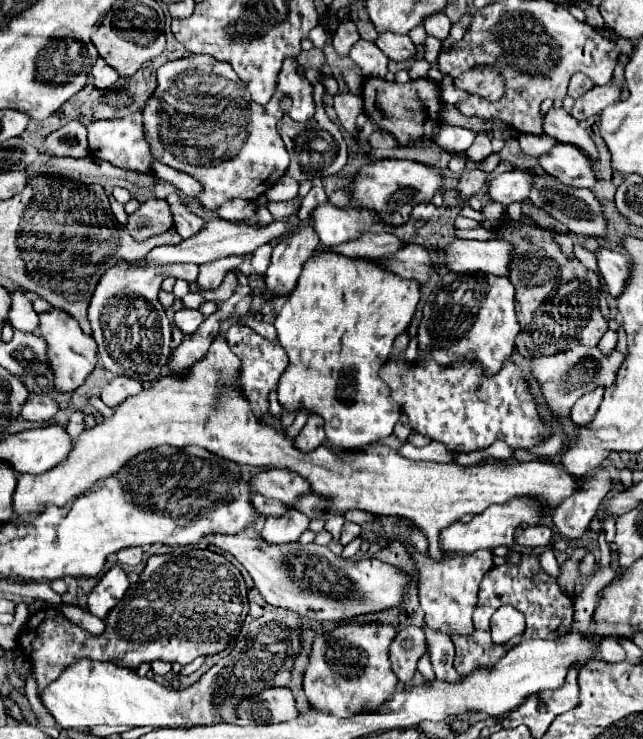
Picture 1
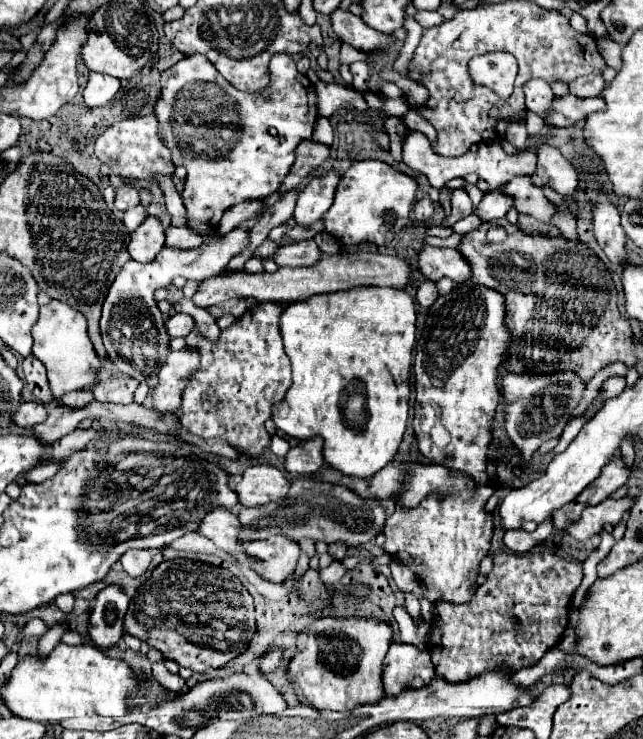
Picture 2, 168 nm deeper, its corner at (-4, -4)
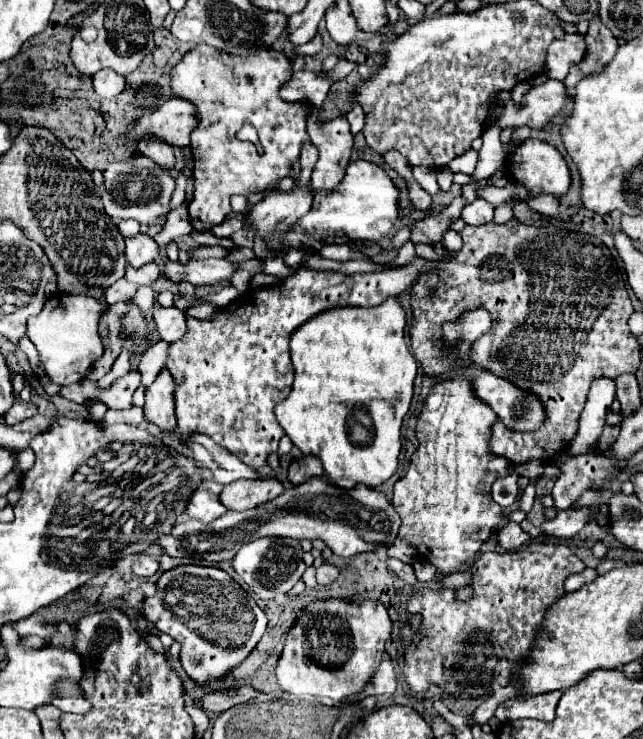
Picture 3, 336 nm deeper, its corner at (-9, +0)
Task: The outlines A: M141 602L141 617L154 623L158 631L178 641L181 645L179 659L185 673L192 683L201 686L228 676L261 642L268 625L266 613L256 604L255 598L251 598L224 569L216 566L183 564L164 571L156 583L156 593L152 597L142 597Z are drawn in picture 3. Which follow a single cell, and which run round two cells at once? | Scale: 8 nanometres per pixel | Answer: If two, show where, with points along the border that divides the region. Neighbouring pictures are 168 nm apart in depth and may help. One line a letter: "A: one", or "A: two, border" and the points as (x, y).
A: one

